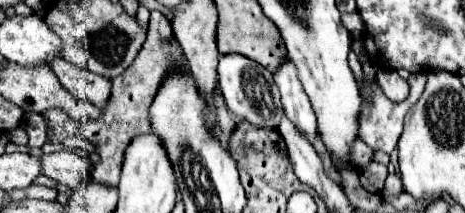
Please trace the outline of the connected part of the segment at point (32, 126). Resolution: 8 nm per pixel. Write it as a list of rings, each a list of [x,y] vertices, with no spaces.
[[[26,113],[23,128],[29,136],[28,145],[41,149],[47,139],[47,126],[42,116],[38,113]]]

